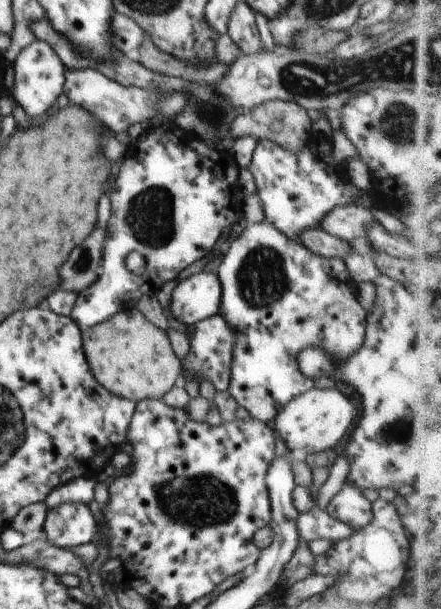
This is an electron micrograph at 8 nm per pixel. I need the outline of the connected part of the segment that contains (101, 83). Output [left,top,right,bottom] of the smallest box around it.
[63,68,186,133]

